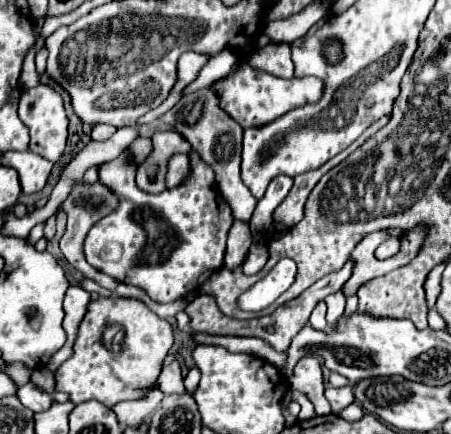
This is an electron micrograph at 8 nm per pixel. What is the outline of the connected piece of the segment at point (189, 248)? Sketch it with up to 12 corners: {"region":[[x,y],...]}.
{"region":[[100,166],[118,212],[84,240],[90,266],[156,302],[224,266],[232,206],[214,170],[162,194]]}

